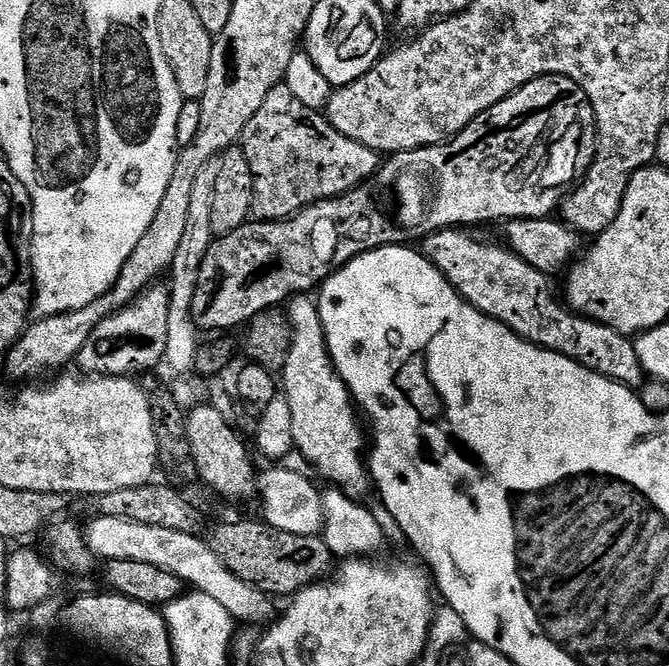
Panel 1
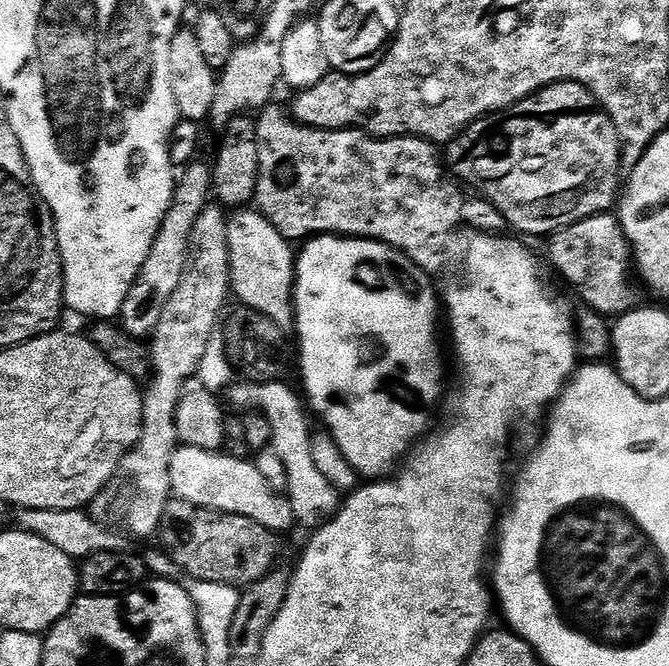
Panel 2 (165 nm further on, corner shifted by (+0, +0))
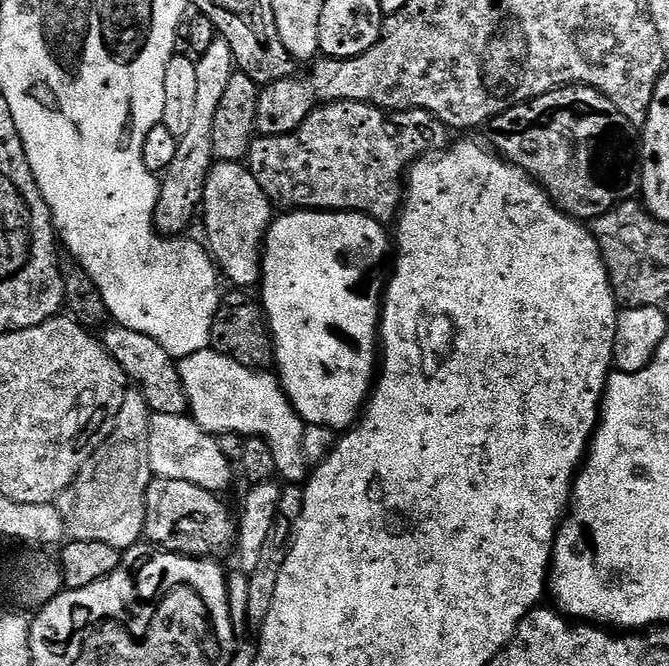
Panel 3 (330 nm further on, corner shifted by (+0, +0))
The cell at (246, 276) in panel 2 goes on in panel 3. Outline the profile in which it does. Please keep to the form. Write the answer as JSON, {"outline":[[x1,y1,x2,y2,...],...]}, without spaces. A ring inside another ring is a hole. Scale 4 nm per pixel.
{"outline":[[217,161,213,163,211,172,207,176,206,188,203,190,203,202,201,204,202,220,204,216,204,237,206,247,216,261,216,267,222,273,223,279,228,280,240,290,248,290,259,285,262,275,262,249,264,239,268,234,268,228,274,219,274,206,254,178,247,165,241,161]]}

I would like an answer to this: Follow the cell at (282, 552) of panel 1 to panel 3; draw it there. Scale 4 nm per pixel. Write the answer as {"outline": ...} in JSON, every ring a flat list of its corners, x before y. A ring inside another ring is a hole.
{"outline":[[161,476,155,477,146,490,146,522,144,523,143,539,149,545,179,556,220,558,223,552,231,553,236,543,238,524,220,499,221,497,217,493,202,490,202,486,194,486,194,482,178,482]]}

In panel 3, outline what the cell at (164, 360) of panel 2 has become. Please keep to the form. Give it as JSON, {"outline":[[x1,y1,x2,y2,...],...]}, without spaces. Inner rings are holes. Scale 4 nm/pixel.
{"outline":[[129,387,122,402,122,410,118,410,118,418,114,422,110,438,106,438,104,445,89,458,86,466,82,466,82,470,74,478,74,482,61,494,59,500,55,501,56,508,62,514,65,533,72,540,106,542,106,546,121,550,141,543,146,522,146,490,154,479,150,466,150,422,153,415,139,388]]}

